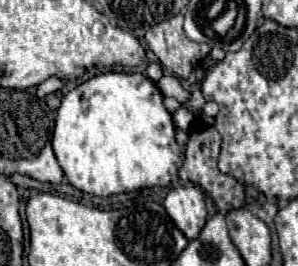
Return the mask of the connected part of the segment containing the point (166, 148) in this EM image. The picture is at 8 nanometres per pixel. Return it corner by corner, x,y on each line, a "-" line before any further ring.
102,74
70,90
56,112
52,146
66,180
94,196
112,196
150,186
168,186
182,166
182,152
174,138
176,126
172,114
162,104
160,88
142,74

